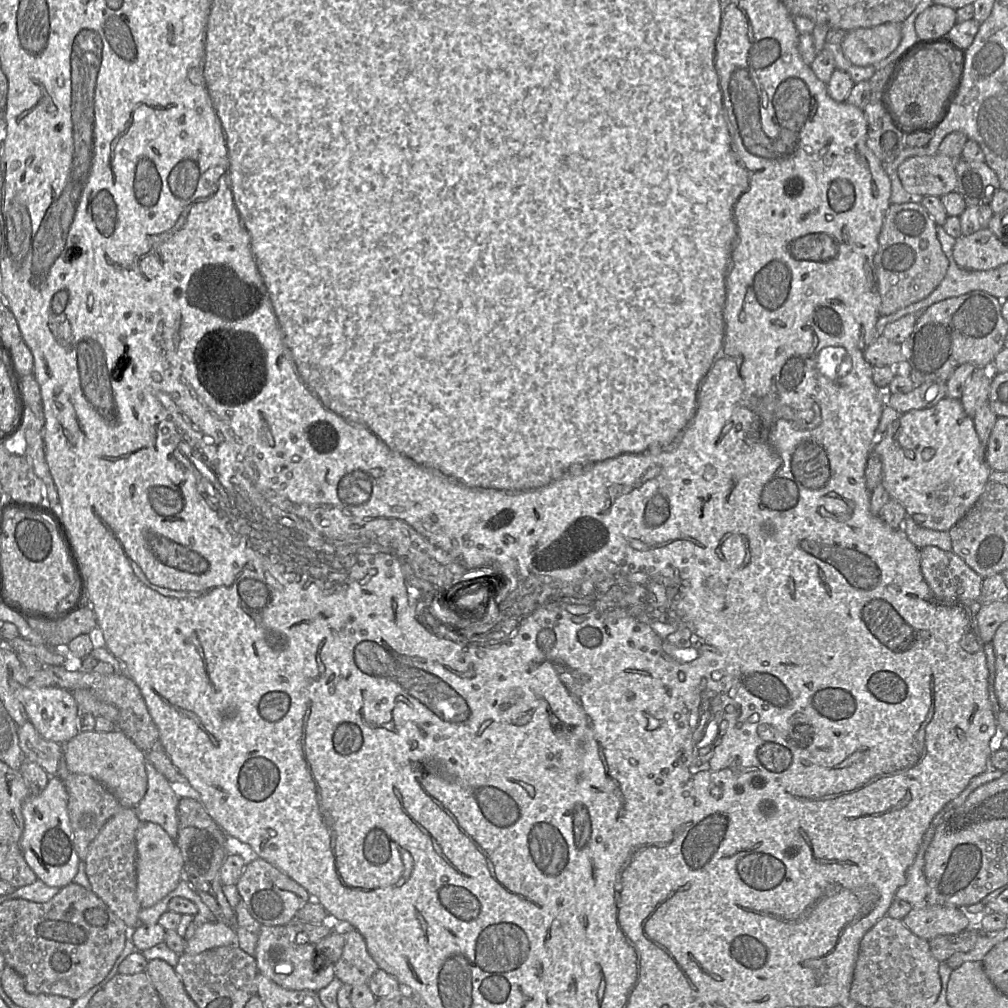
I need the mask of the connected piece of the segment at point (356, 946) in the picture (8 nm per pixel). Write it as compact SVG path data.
M346 929L345 945L340 959L334 964L334 973L343 984L367 984L379 969L368 952L366 941L355 929Z

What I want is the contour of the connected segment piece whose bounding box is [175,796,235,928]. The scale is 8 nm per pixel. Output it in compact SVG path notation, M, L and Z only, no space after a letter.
M181 796L177 806L178 834L175 843L183 858L183 877L214 914L217 921L235 928L235 911L222 889L220 869L227 857L227 834L216 824L200 800Z

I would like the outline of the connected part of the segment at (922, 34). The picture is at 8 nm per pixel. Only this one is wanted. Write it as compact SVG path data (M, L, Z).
M932 4L916 18L915 30L921 42L938 40L949 36L949 31L956 23L954 9Z

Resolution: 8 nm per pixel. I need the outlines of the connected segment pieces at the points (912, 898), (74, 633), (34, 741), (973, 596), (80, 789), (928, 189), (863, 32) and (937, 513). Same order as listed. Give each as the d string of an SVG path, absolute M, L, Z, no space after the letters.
M919 849L913 864L907 871L904 885L898 888L895 898L908 902L912 908L923 908L927 905L928 885L924 874L925 849Z
M88 603L61 622L47 622L38 619L29 619L27 622L44 639L46 645L54 648L68 648L67 645L71 640L79 635L89 634L96 627L96 616Z
M28 720L18 727L19 746L24 760L39 764L50 776L57 776L63 747L44 739Z
M936 546L920 549L922 576L933 594L945 601L979 602L982 578L952 551Z
M71 773L63 782L68 794L68 814L73 832L74 847L80 861L84 861L92 840L104 824L123 807L109 790L88 775Z
M940 153L912 156L899 165L898 176L909 193L941 197L957 189L954 161Z
M884 23L847 32L841 49L853 65L874 66L896 50L901 38L901 23Z
M944 397L936 405L901 414L873 448L882 463L882 483L891 499L898 501L907 516L924 528L949 530L970 510L983 493L990 474L985 451L976 433L974 422L958 399Z

